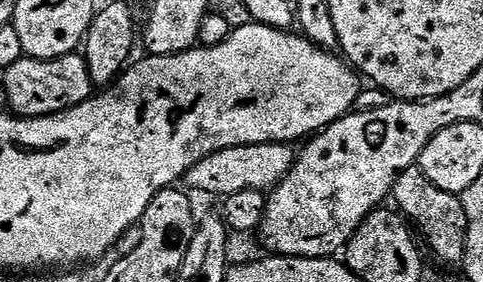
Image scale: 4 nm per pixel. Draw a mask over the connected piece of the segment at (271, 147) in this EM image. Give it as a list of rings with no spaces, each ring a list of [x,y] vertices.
[[[250,144],[221,150],[217,154],[211,154],[187,172],[186,187],[192,193],[204,192],[207,196],[219,196],[218,198],[241,194],[243,190],[267,192],[276,188],[290,174],[291,167],[297,159],[296,149],[293,149],[291,144]]]

